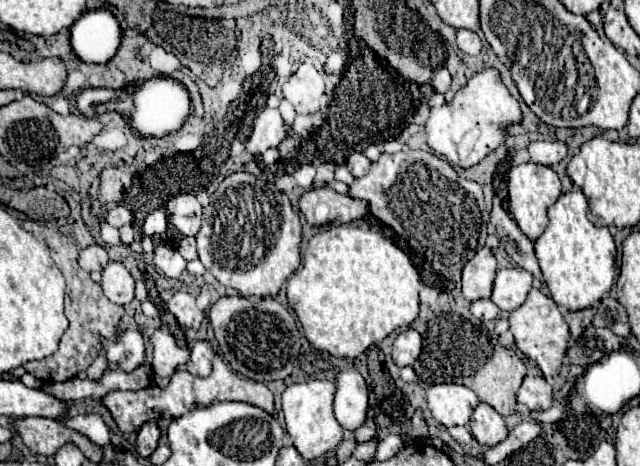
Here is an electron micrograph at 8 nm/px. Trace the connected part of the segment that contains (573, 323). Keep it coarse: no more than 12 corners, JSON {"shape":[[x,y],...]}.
{"shape":[[594,311],[566,313],[572,339],[592,323]]}

